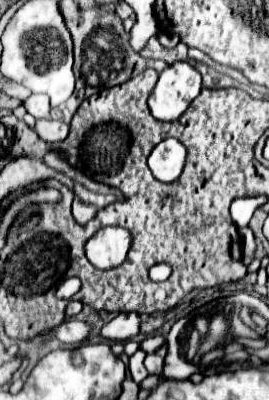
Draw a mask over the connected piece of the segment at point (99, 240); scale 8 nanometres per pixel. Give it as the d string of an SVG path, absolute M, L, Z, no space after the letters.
M104 227L86 243L86 255L94 267L114 269L126 259L130 239L130 233L122 227Z

